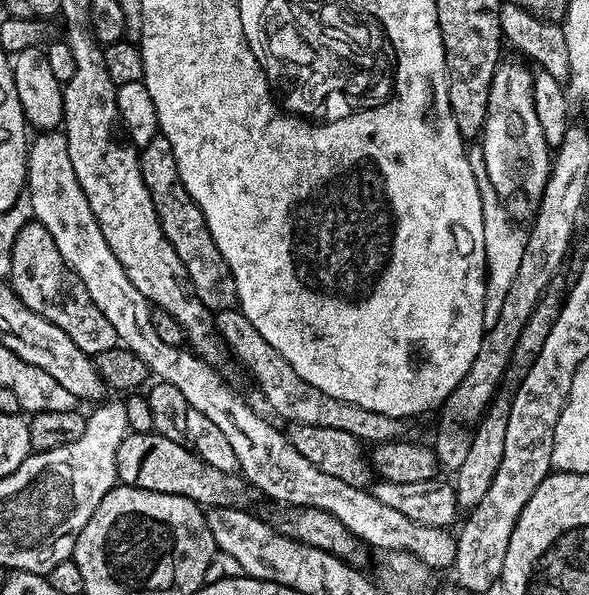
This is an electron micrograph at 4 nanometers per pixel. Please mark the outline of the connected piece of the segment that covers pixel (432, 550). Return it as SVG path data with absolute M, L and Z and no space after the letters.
M45 130L36 136L31 140L28 149L26 184L27 194L32 197L32 214L35 222L41 223L50 233L50 237L54 237L54 245L58 245L58 253L62 253L66 265L70 265L70 269L82 281L82 285L86 285L86 293L90 293L90 301L94 301L94 305L102 309L102 317L106 317L106 321L114 325L117 340L129 351L133 351L139 359L146 361L149 372L159 382L175 385L182 392L182 397L186 397L191 410L206 413L206 417L210 417L210 421L214 421L214 425L225 434L237 455L239 472L248 480L249 486L259 494L261 492L264 496L280 502L280 505L318 508L330 513L338 518L338 521L342 522L350 533L354 533L365 546L370 545L384 553L406 551L424 562L432 571L449 570L454 564L457 549L456 537L449 530L418 524L401 512L381 503L372 495L371 490L348 485L337 477L320 471L316 465L310 463L294 449L282 429L274 427L236 390L232 389L216 372L217 368L213 364L201 359L187 346L176 348L174 345L164 344L158 338L158 332L155 331L152 320L152 307L148 299L142 297L138 289L134 289L134 281L130 281L130 277L126 277L126 269L118 265L118 257L114 257L110 245L106 245L106 237L102 237L102 229L90 209L90 201L86 201L86 193L82 185L78 185L78 177L74 177L74 165L70 165L70 149L63 130Z

